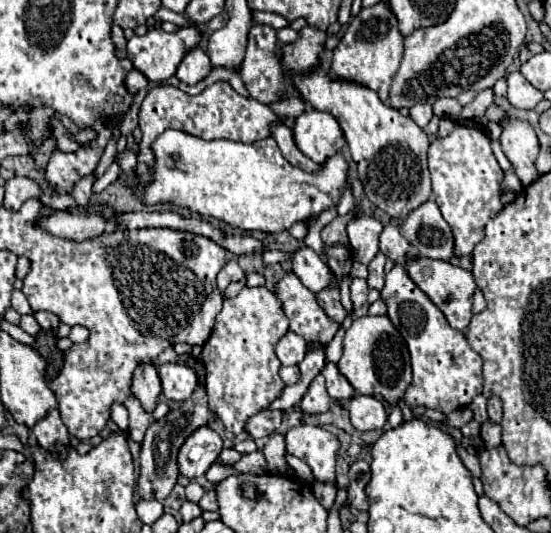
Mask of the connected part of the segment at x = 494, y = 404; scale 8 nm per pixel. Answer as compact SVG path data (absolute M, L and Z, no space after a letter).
M491 397L487 401L487 413L489 413L489 423L493 425L501 423L501 401L497 397Z

